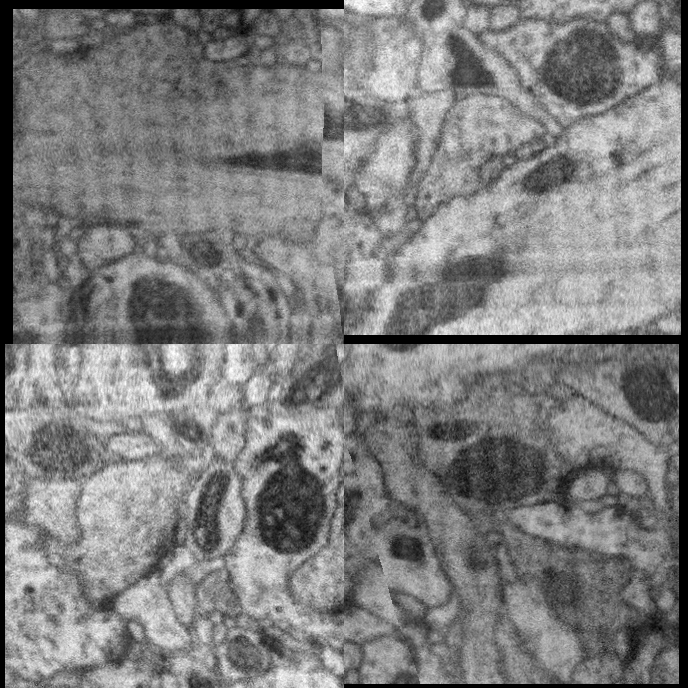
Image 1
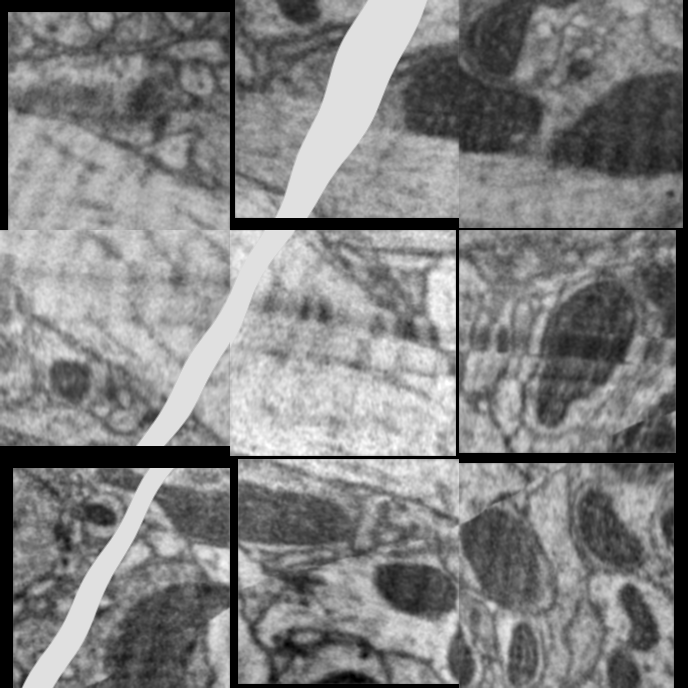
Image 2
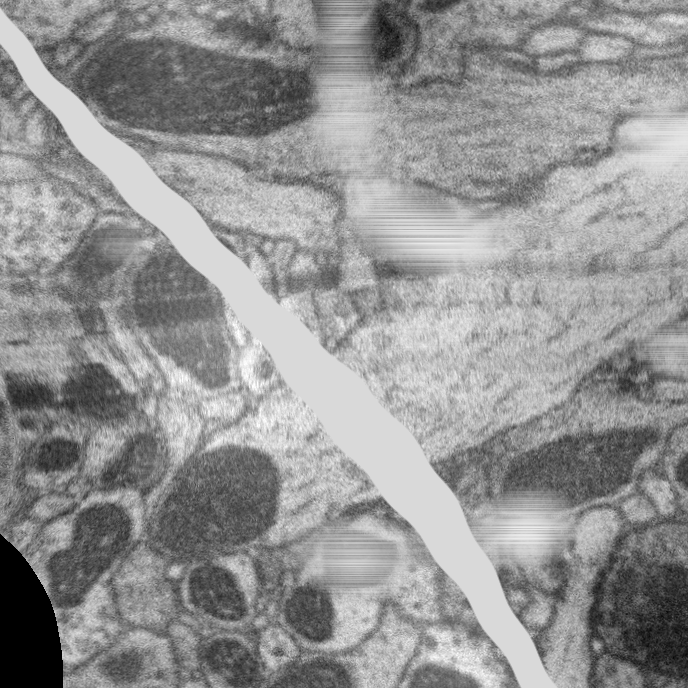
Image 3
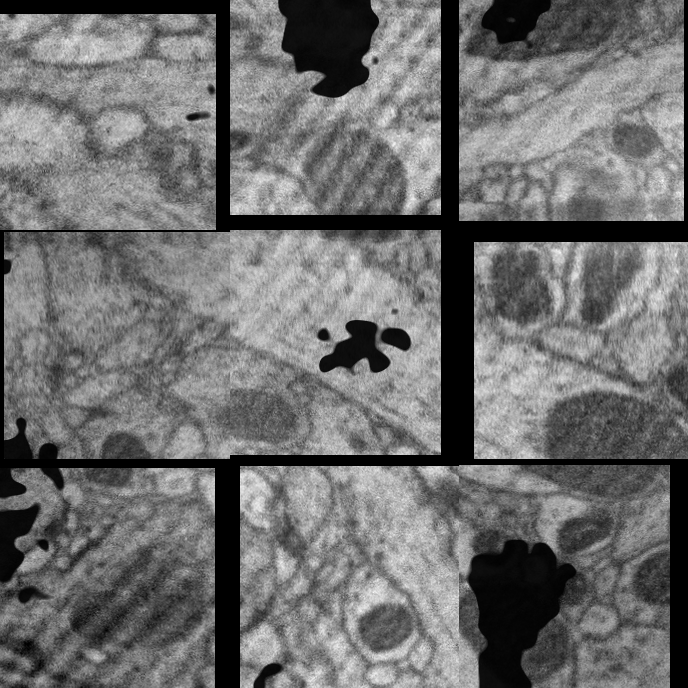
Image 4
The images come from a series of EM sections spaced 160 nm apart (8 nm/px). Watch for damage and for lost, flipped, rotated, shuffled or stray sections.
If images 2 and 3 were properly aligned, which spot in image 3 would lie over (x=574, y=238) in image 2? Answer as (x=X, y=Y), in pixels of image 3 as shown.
(x=244, y=186)

